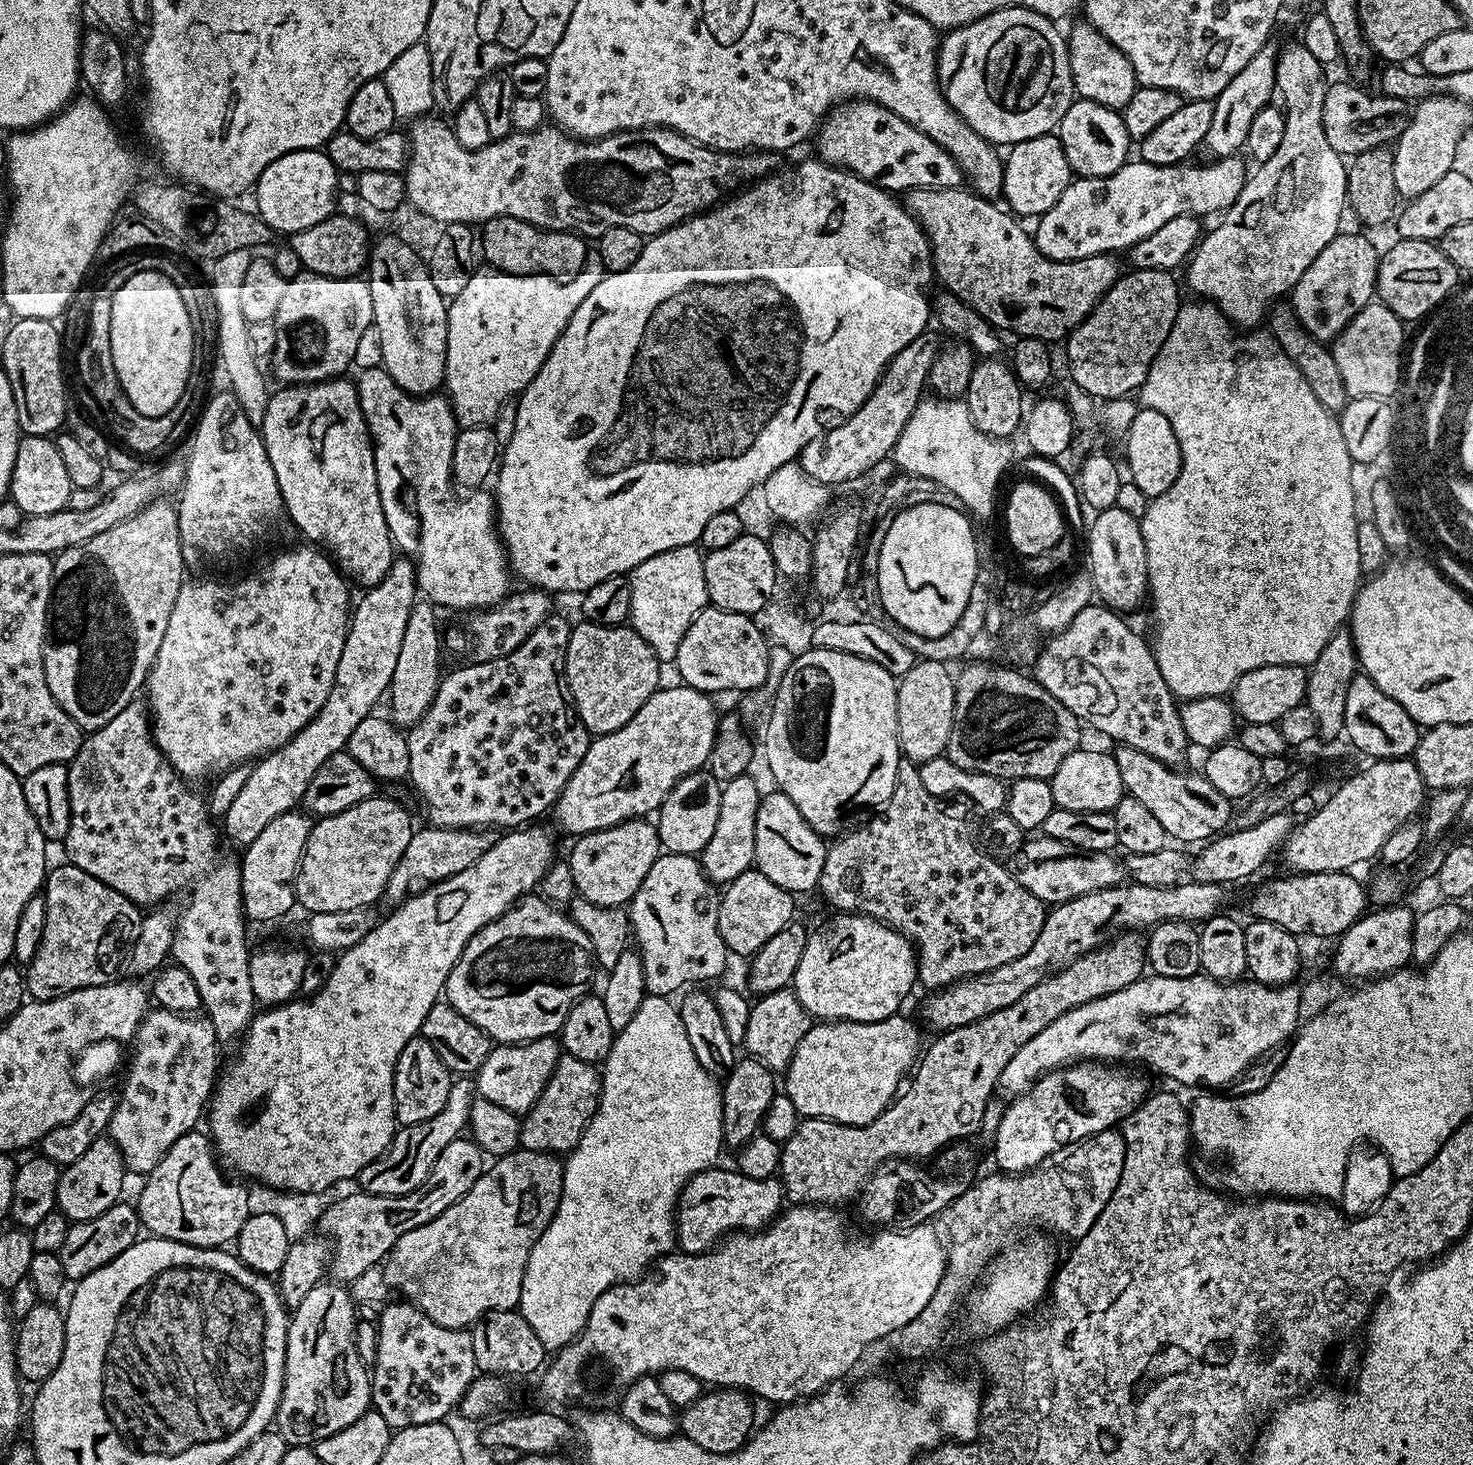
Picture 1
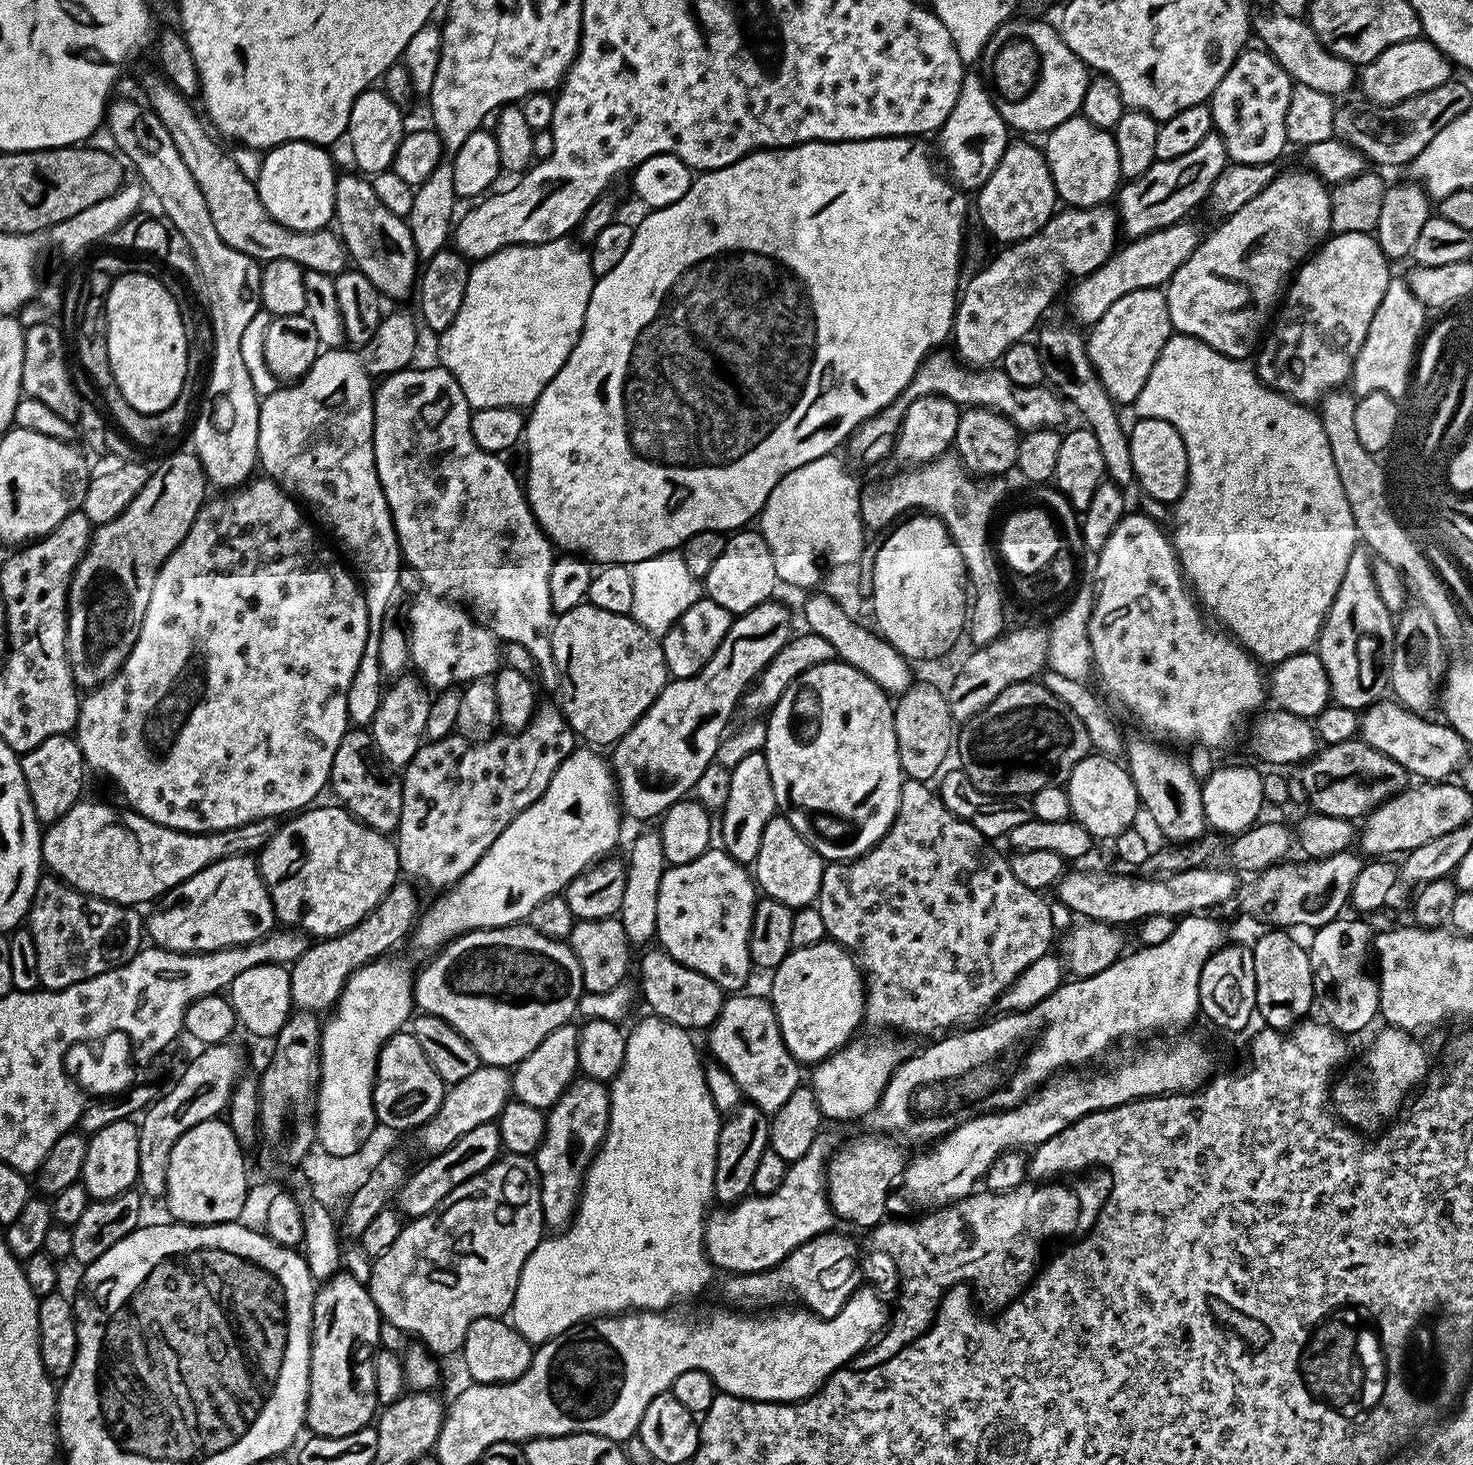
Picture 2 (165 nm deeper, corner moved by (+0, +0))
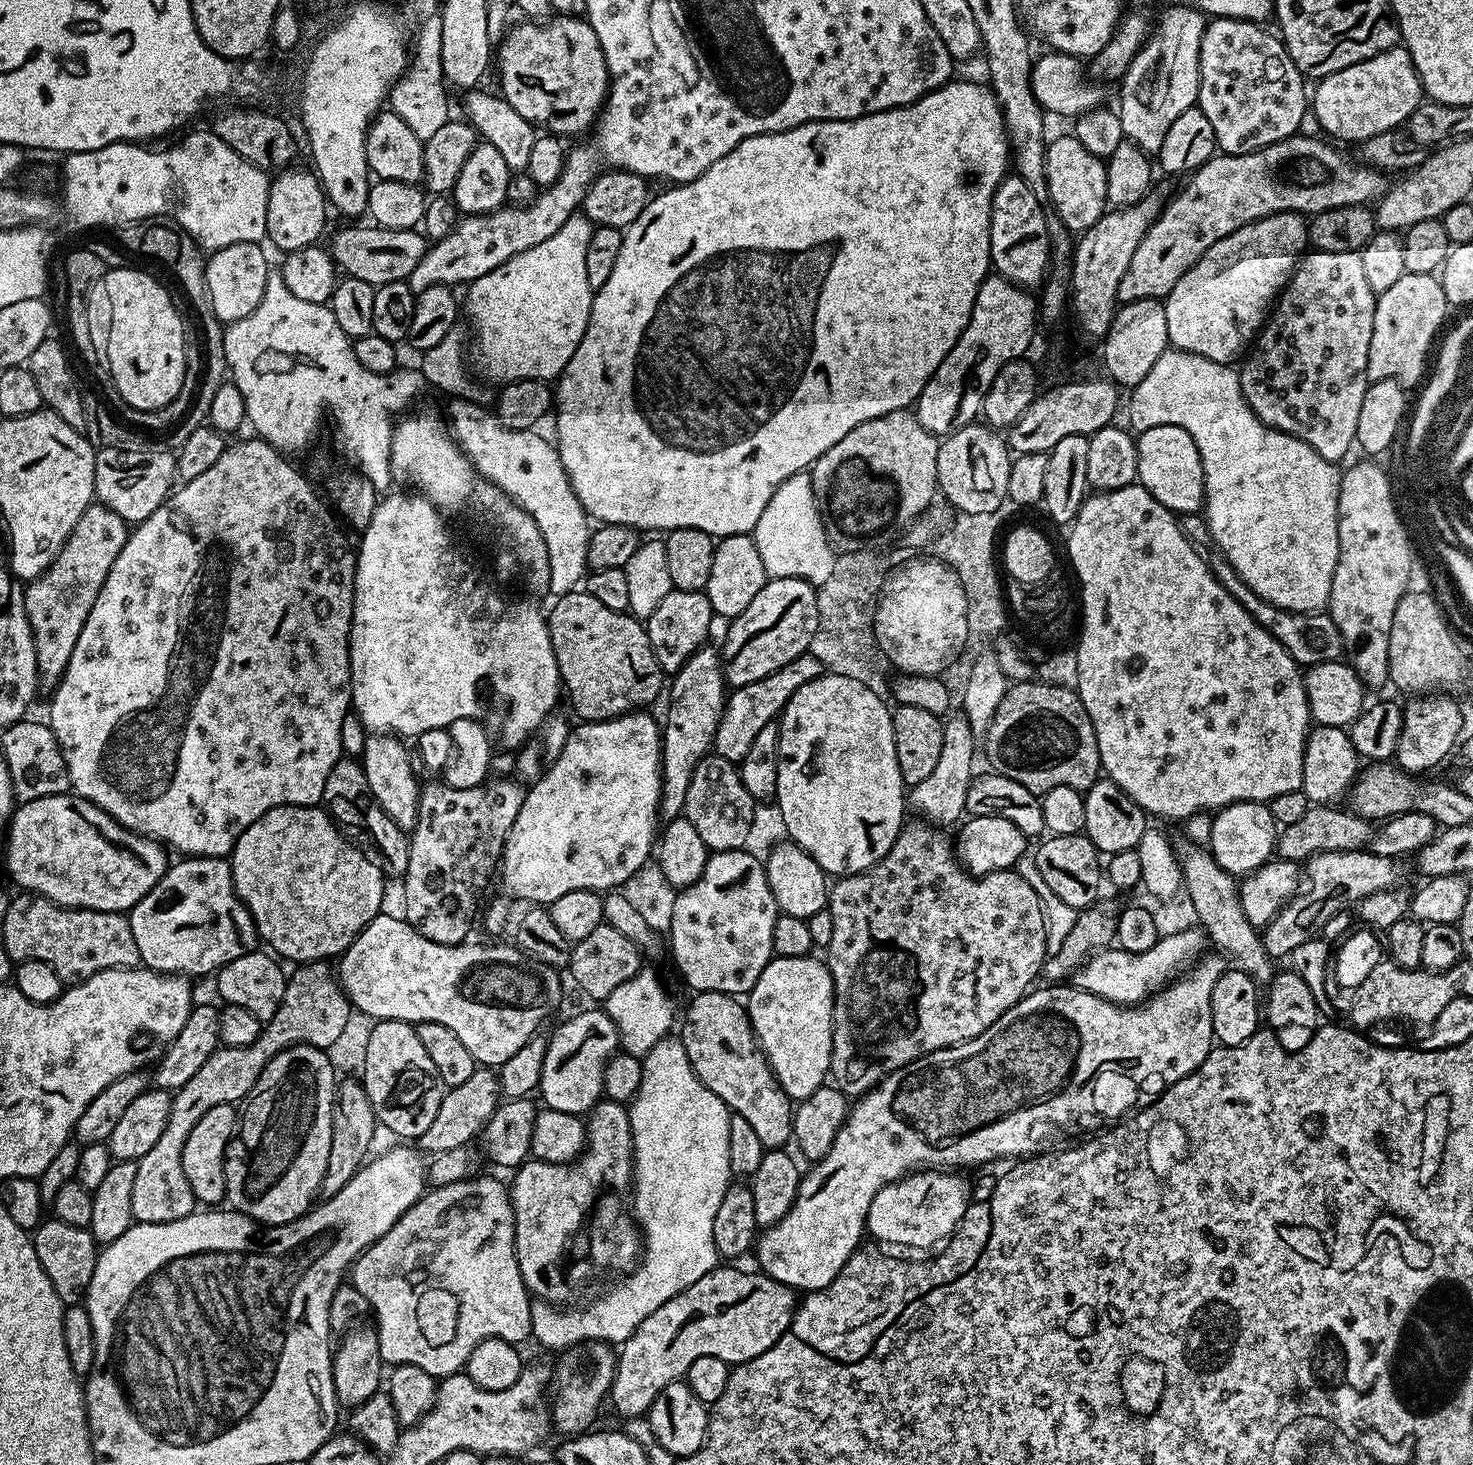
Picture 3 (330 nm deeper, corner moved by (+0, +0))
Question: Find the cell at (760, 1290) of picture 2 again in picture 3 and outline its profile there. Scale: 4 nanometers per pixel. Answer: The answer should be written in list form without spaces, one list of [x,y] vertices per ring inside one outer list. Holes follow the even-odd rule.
[[[713,1268],[705,1276],[698,1278],[694,1286],[682,1290],[682,1294],[670,1298],[670,1302],[663,1306],[658,1306],[658,1310],[654,1310],[620,1346],[615,1378],[609,1392],[610,1405],[623,1419],[643,1417],[651,1408],[654,1398],[662,1390],[666,1390],[670,1382],[687,1377],[690,1362],[713,1356],[722,1358],[722,1362],[729,1366],[735,1366],[758,1358],[758,1354],[770,1350],[770,1346],[774,1346],[774,1342],[778,1342],[778,1338],[782,1338],[791,1329],[797,1303],[798,1296],[793,1289],[759,1270],[743,1272],[740,1268]]]

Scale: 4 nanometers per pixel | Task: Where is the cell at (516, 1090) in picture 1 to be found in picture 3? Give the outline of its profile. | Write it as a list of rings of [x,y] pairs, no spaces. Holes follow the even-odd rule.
[[[588,1006],[581,1012],[573,1014],[569,1020],[564,1020],[556,1028],[552,1037],[547,1037],[545,1060],[542,1062],[540,1085],[538,1095],[544,1099],[543,1103],[554,1110],[562,1110],[566,1114],[591,1113],[592,1109],[600,1103],[604,1096],[604,1071],[606,1062],[615,1056],[620,1048],[620,1036],[614,1022],[608,1017],[605,1009],[600,1006]]]

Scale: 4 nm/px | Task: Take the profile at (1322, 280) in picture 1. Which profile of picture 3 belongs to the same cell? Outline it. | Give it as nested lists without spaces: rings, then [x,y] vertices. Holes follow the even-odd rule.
[[[1309,251],[1291,273],[1288,283],[1284,285],[1283,292],[1280,293],[1271,309],[1270,319],[1260,329],[1254,341],[1254,347],[1243,357],[1238,368],[1242,394],[1246,398],[1250,410],[1254,410],[1254,414],[1263,424],[1277,428],[1279,432],[1285,432],[1310,446],[1314,446],[1314,450],[1318,450],[1318,454],[1322,454],[1322,458],[1333,462],[1340,462],[1340,459],[1356,444],[1358,414],[1362,414],[1362,398],[1366,398],[1366,390],[1370,383],[1368,359],[1370,358],[1370,334],[1374,334],[1376,298],[1377,293],[1372,292],[1370,282],[1366,282],[1366,270],[1362,267],[1362,258],[1359,252]]]

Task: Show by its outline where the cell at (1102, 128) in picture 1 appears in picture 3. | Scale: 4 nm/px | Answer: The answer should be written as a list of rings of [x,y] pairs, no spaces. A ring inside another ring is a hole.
[[[1075,134],[1060,136],[1047,145],[1046,178],[1048,179],[1048,199],[1051,211],[1073,234],[1085,232],[1098,218],[1102,218],[1109,207],[1106,198],[1107,163],[1100,160],[1082,142],[1078,142]]]

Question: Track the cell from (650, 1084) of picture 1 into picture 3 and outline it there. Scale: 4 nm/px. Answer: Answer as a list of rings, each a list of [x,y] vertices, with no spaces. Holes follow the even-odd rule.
[[[669,1034],[642,1057],[642,1082],[628,1108],[634,1161],[630,1205],[635,1219],[642,1225],[642,1259],[621,1279],[625,1279],[621,1284],[614,1285],[601,1300],[585,1308],[569,1307],[561,1310],[547,1302],[533,1303],[533,1341],[537,1340],[542,1347],[555,1350],[570,1348],[573,1344],[585,1344],[587,1340],[602,1340],[605,1344],[620,1346],[654,1310],[658,1310],[658,1306],[670,1302],[670,1298],[682,1294],[682,1290],[694,1286],[698,1278],[717,1267],[714,1214],[718,1214],[718,1205],[734,1180],[730,1166],[731,1116],[726,1102],[722,1102],[722,1098],[718,1098],[718,1094],[714,1094],[714,1090],[710,1090],[694,1074],[690,1058],[686,1058],[683,1040]]]

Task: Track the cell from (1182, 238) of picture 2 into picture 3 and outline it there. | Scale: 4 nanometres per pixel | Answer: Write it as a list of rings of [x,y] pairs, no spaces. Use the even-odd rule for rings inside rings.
[[[1297,134],[1286,138],[1282,142],[1274,142],[1270,146],[1266,146],[1257,152],[1250,154],[1242,154],[1241,156],[1226,156],[1217,154],[1212,159],[1207,160],[1200,168],[1191,173],[1187,177],[1188,180],[1184,184],[1184,189],[1177,194],[1173,200],[1169,199],[1164,205],[1164,209],[1160,211],[1160,216],[1155,220],[1151,226],[1146,230],[1146,234],[1142,238],[1142,242],[1138,242],[1138,250],[1134,250],[1134,254],[1130,258],[1130,266],[1126,266],[1126,274],[1122,274],[1122,282],[1118,282],[1117,301],[1121,305],[1129,304],[1135,300],[1155,300],[1157,298],[1167,297],[1168,291],[1178,282],[1178,278],[1182,278],[1182,274],[1186,274],[1198,262],[1198,258],[1202,258],[1202,254],[1206,250],[1210,250],[1210,246],[1214,246],[1214,242],[1218,242],[1222,238],[1226,238],[1230,234],[1234,234],[1234,230],[1238,230],[1242,226],[1246,226],[1255,220],[1261,220],[1267,216],[1273,216],[1279,212],[1299,212],[1301,214],[1315,214],[1317,212],[1325,212],[1326,210],[1334,210],[1338,206],[1354,206],[1355,204],[1362,204],[1365,206],[1372,206],[1380,200],[1386,191],[1385,173],[1381,172],[1379,168],[1371,167],[1359,159],[1347,156],[1344,152],[1339,152],[1335,148],[1335,143],[1329,142],[1327,139],[1315,140],[1312,136],[1304,136],[1305,134]]]

